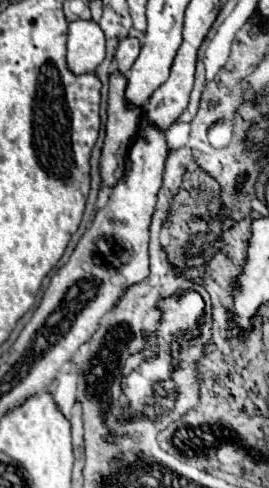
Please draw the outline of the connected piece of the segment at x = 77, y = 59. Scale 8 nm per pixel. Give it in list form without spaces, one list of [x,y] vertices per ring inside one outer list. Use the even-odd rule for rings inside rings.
[[[92,20],[70,22],[68,30],[68,54],[66,62],[70,72],[76,76],[94,72],[96,66],[104,60],[104,32]]]

